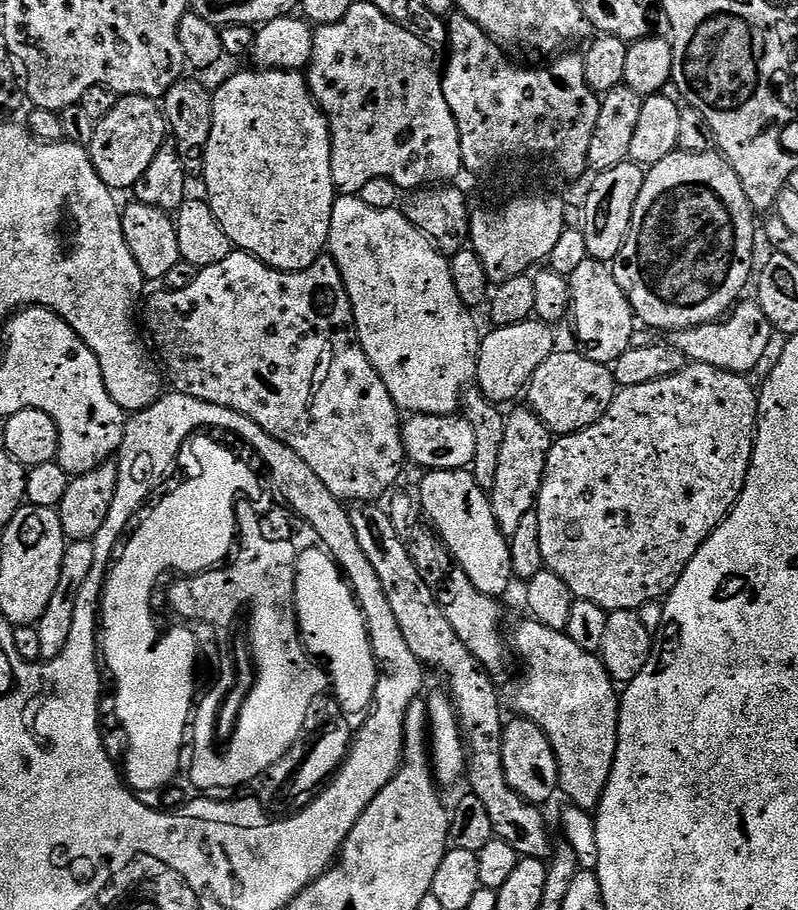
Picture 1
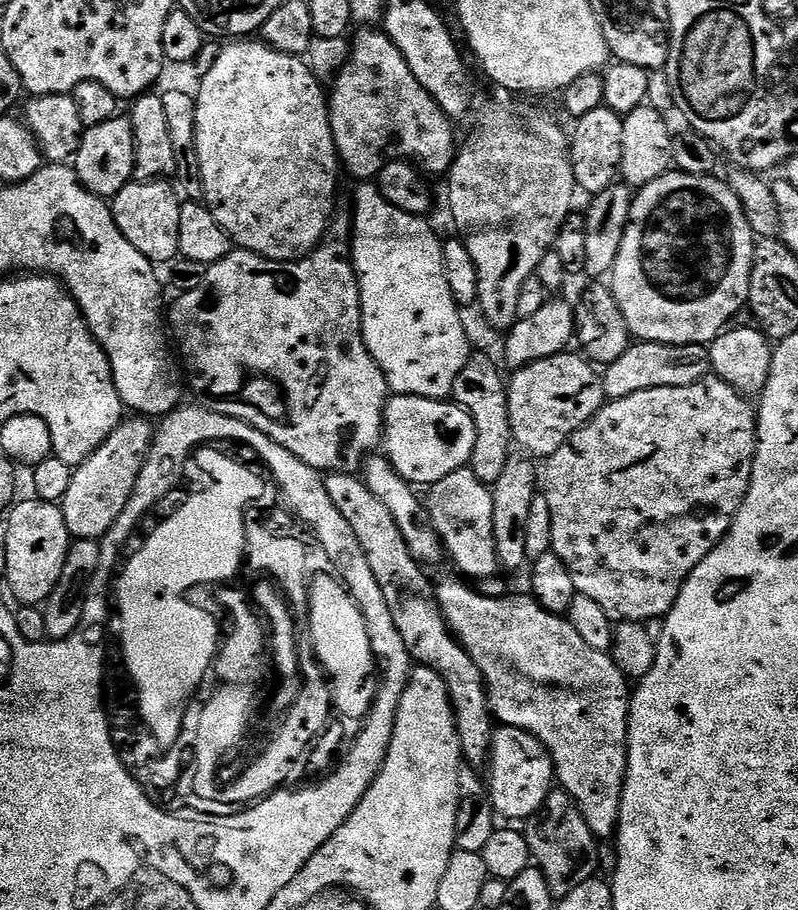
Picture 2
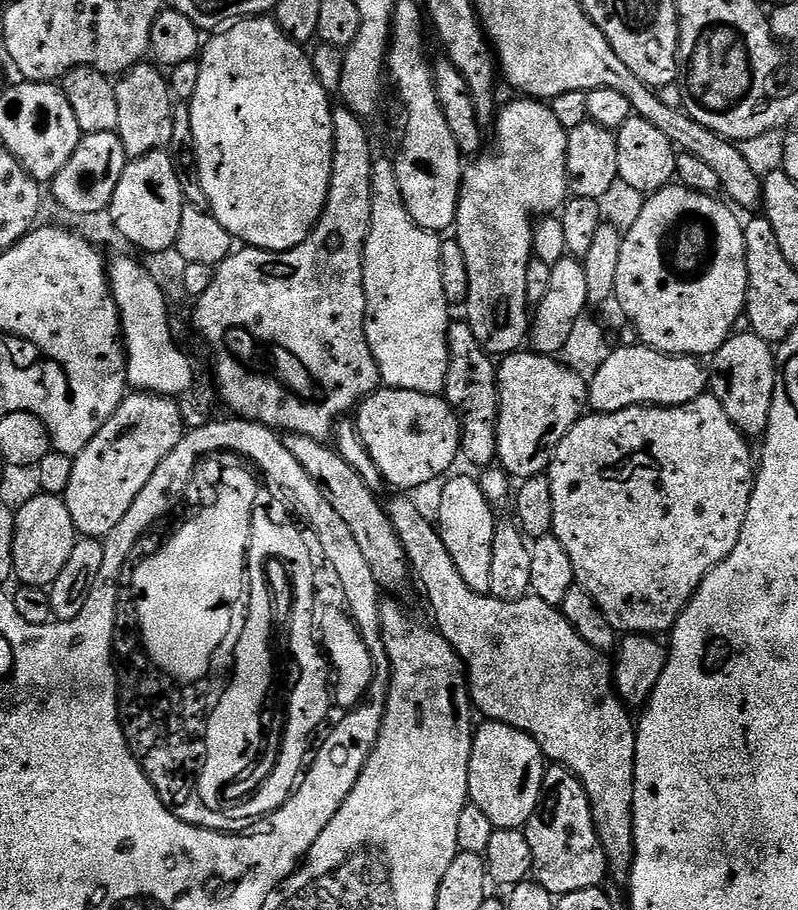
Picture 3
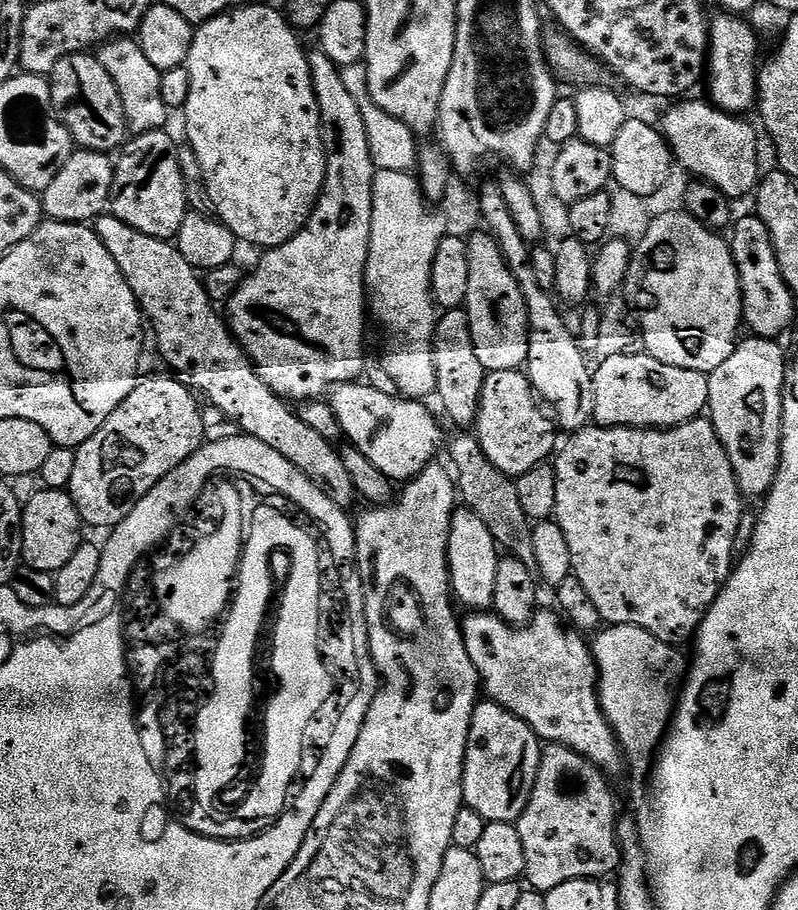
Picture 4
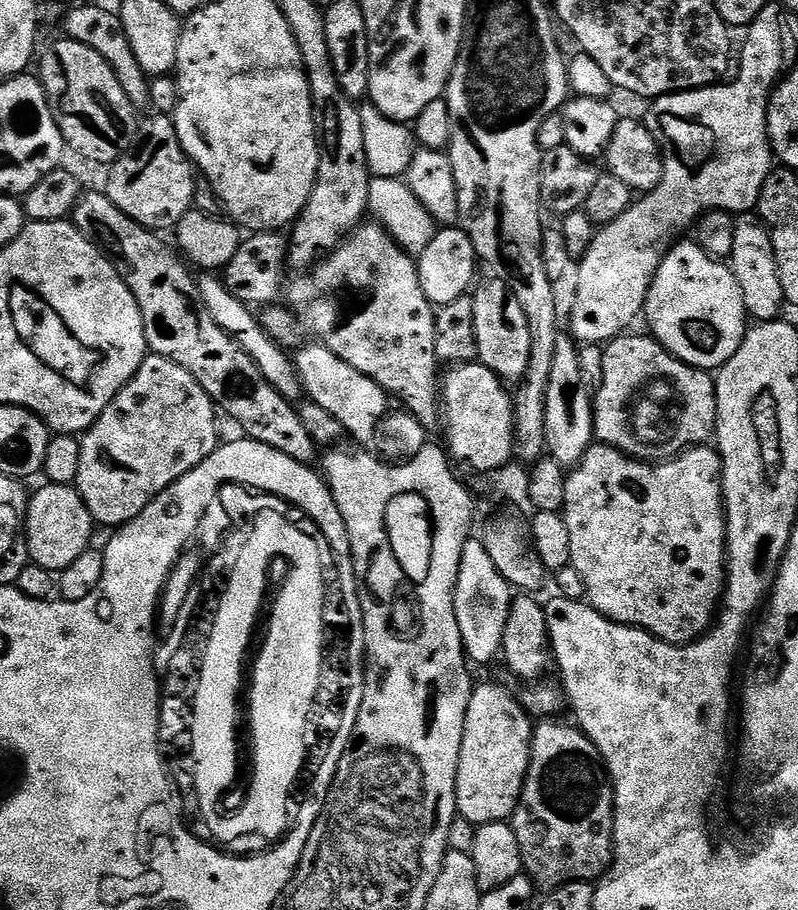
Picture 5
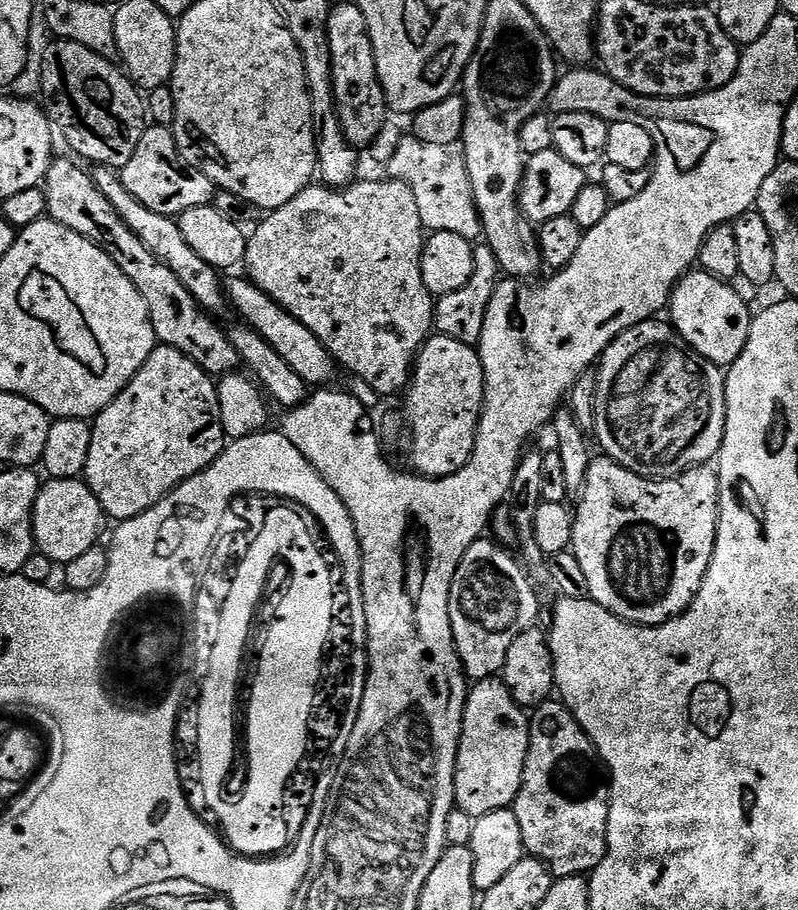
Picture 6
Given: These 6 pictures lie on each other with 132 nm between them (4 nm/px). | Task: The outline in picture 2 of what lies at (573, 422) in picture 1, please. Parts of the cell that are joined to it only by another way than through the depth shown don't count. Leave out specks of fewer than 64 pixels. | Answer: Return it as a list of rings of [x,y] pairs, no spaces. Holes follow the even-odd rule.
[[[565,350],[556,356],[542,358],[524,368],[517,368],[511,373],[512,380],[510,376],[506,384],[510,426],[513,441],[518,445],[519,451],[520,448],[524,451],[521,453],[532,458],[552,456],[554,450],[558,450],[558,446],[566,443],[579,428],[584,427],[604,407],[606,397],[601,373],[583,355],[580,356],[575,356],[572,350]]]

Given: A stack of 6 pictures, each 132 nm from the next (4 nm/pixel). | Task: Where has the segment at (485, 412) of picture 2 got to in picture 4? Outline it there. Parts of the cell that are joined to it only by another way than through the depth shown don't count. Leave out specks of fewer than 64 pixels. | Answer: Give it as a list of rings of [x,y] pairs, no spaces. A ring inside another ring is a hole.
[[[450,308],[439,313],[432,335],[432,353],[436,371],[435,399],[440,399],[445,414],[456,423],[457,429],[471,429],[480,409],[486,365],[478,359],[478,354],[474,351],[474,338],[470,334],[470,322],[464,308]]]

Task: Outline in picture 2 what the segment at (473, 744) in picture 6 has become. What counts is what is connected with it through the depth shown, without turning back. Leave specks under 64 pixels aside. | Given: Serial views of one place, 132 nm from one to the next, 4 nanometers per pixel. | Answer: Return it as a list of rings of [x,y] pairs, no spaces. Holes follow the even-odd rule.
[[[497,727],[492,734],[492,749],[488,752],[488,762],[486,773],[488,772],[488,792],[486,799],[492,806],[492,811],[497,817],[506,819],[508,822],[527,822],[539,808],[543,806],[548,797],[548,793],[554,788],[554,773],[552,770],[552,759],[548,757],[548,752],[536,741],[528,732],[523,732],[517,728]]]

